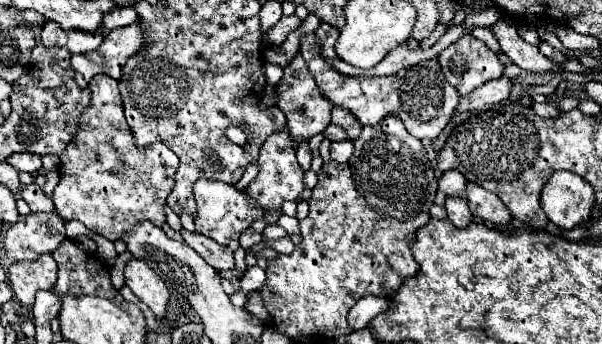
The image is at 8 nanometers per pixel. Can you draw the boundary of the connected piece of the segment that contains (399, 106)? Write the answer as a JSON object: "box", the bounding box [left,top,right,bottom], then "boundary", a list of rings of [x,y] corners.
{"box":[299,34,459,140],"boundary":[[[305,34],[299,40],[299,54],[307,62],[307,68],[311,70],[313,80],[319,86],[321,94],[333,106],[349,110],[361,122],[361,126],[367,126],[367,124],[375,126],[385,116],[395,114],[403,120],[405,128],[413,136],[417,136],[419,140],[433,140],[445,128],[445,124],[449,122],[449,118],[453,116],[453,112],[459,104],[459,94],[443,78],[443,72],[441,72],[437,60],[425,60],[417,66],[399,70],[397,74],[391,74],[391,76],[373,76],[373,78],[357,76],[357,78],[351,78],[351,76],[343,76],[343,74],[335,72],[329,64],[325,64],[325,60],[321,58],[319,53],[320,45],[321,41],[315,34]]]}

